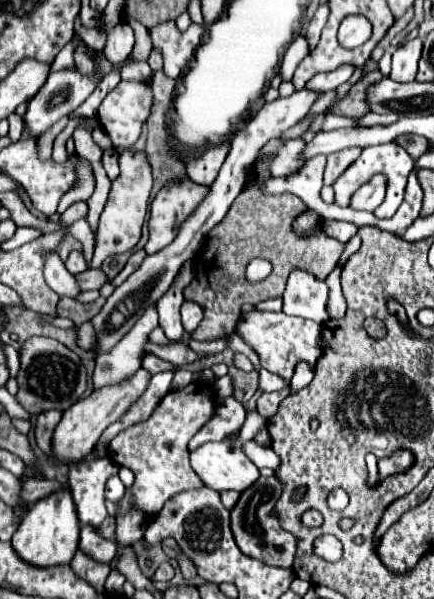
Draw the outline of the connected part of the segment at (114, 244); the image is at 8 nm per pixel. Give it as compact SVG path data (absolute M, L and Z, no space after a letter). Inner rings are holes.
M125 149L119 155L119 177L113 181L111 191L109 191L109 199L107 205L99 217L99 225L97 225L97 243L95 243L95 255L89 263L89 267L97 269L101 267L101 261L111 257L111 255L119 255L125 253L129 249L133 249L139 239L141 239L141 225L145 221L145 213L147 213L147 201L153 189L153 171L151 171L151 163L147 159L145 151L129 151Z

